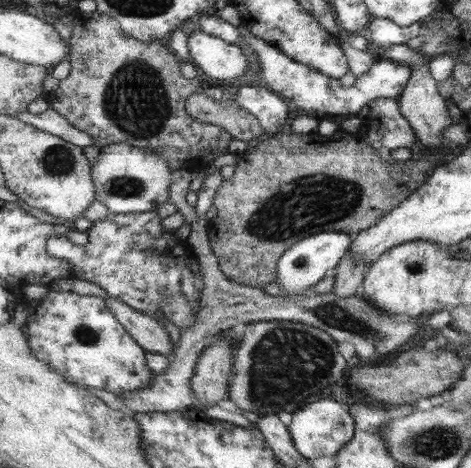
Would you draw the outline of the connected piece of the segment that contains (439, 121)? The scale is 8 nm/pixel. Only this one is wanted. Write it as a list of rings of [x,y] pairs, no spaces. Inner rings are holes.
[[[404,44],[393,45],[387,48],[385,56],[391,61],[409,65],[411,70],[410,81],[405,87],[403,94],[398,98],[400,100],[401,115],[408,119],[418,140],[426,147],[427,150],[439,150],[445,147],[448,142],[442,137],[445,128],[449,128],[455,124],[453,117],[449,115],[449,107],[445,98],[441,96],[438,80],[435,80],[430,69],[430,59],[421,51],[409,48]]]

